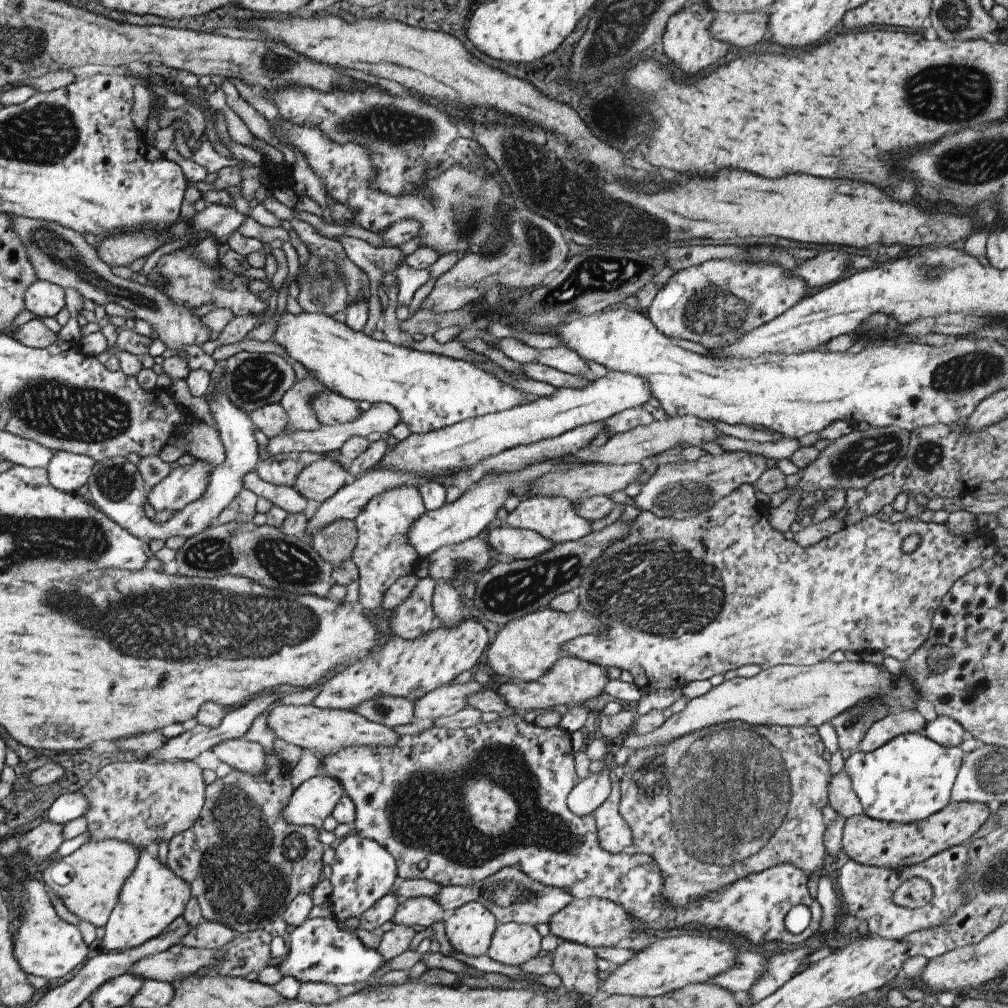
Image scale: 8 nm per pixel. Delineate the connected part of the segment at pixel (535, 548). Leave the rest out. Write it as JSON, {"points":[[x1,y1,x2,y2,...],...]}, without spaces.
{"points":[[505,525,492,528,488,532,487,542,495,555,504,554,514,559,536,558,554,548,554,542,538,532]]}

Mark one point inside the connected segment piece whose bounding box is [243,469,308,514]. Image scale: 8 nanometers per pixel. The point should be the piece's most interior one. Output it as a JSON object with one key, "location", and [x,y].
{"location":[287,497]}

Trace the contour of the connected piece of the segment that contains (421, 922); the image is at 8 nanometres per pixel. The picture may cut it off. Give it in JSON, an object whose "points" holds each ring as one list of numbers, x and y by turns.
{"points":[[420,896,402,900,391,921,394,925,424,926,426,929,434,922,443,922,446,916,440,902,433,897]]}

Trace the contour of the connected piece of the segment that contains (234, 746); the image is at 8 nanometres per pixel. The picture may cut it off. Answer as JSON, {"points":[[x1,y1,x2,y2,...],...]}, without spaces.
{"points":[[244,736,220,742,218,746,212,748,212,751,221,762,246,774,262,774,264,768,268,768,264,748,256,742,250,742]]}

